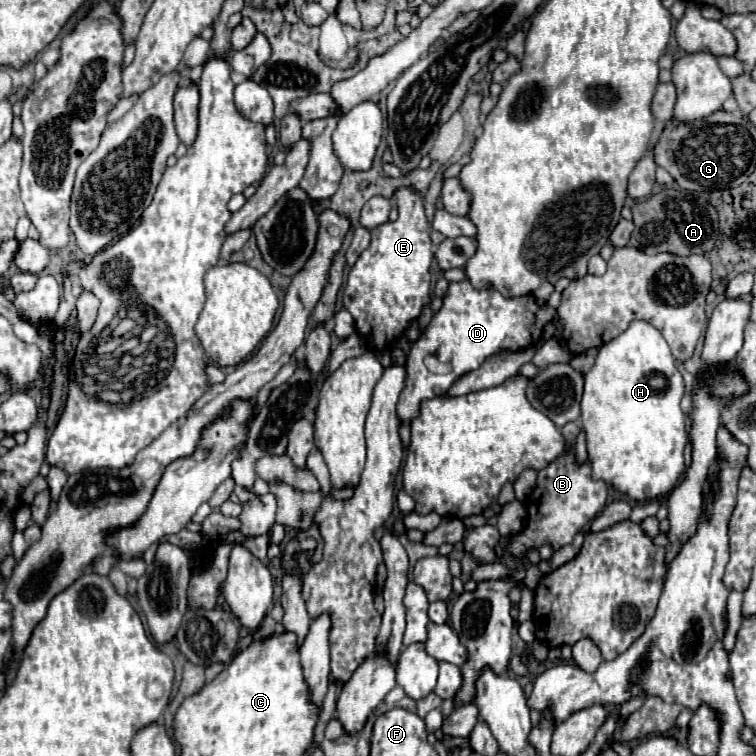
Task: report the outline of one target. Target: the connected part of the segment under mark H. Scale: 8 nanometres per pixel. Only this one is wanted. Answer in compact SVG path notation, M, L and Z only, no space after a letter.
M630 322L620 336L598 350L596 362L584 380L582 426L586 430L592 478L608 482L632 500L654 500L666 496L676 486L676 480L684 470L684 448L688 438L684 412L680 408L684 378L676 368L676 360L670 354L670 346L664 336L648 322Z

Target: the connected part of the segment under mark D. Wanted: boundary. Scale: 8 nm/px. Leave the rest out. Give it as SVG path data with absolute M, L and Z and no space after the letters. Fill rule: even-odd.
M468 280L452 282L442 300L442 308L434 314L430 326L422 332L418 342L410 348L406 358L406 386L400 392L396 414L400 422L410 422L420 412L420 402L426 398L442 396L456 382L456 378L480 368L480 364L500 350L520 350L540 342L542 328L554 318L554 310L538 306L534 296L504 298L492 288L476 290ZM436 354L442 362L452 362L450 374L432 374L424 366L424 356Z

